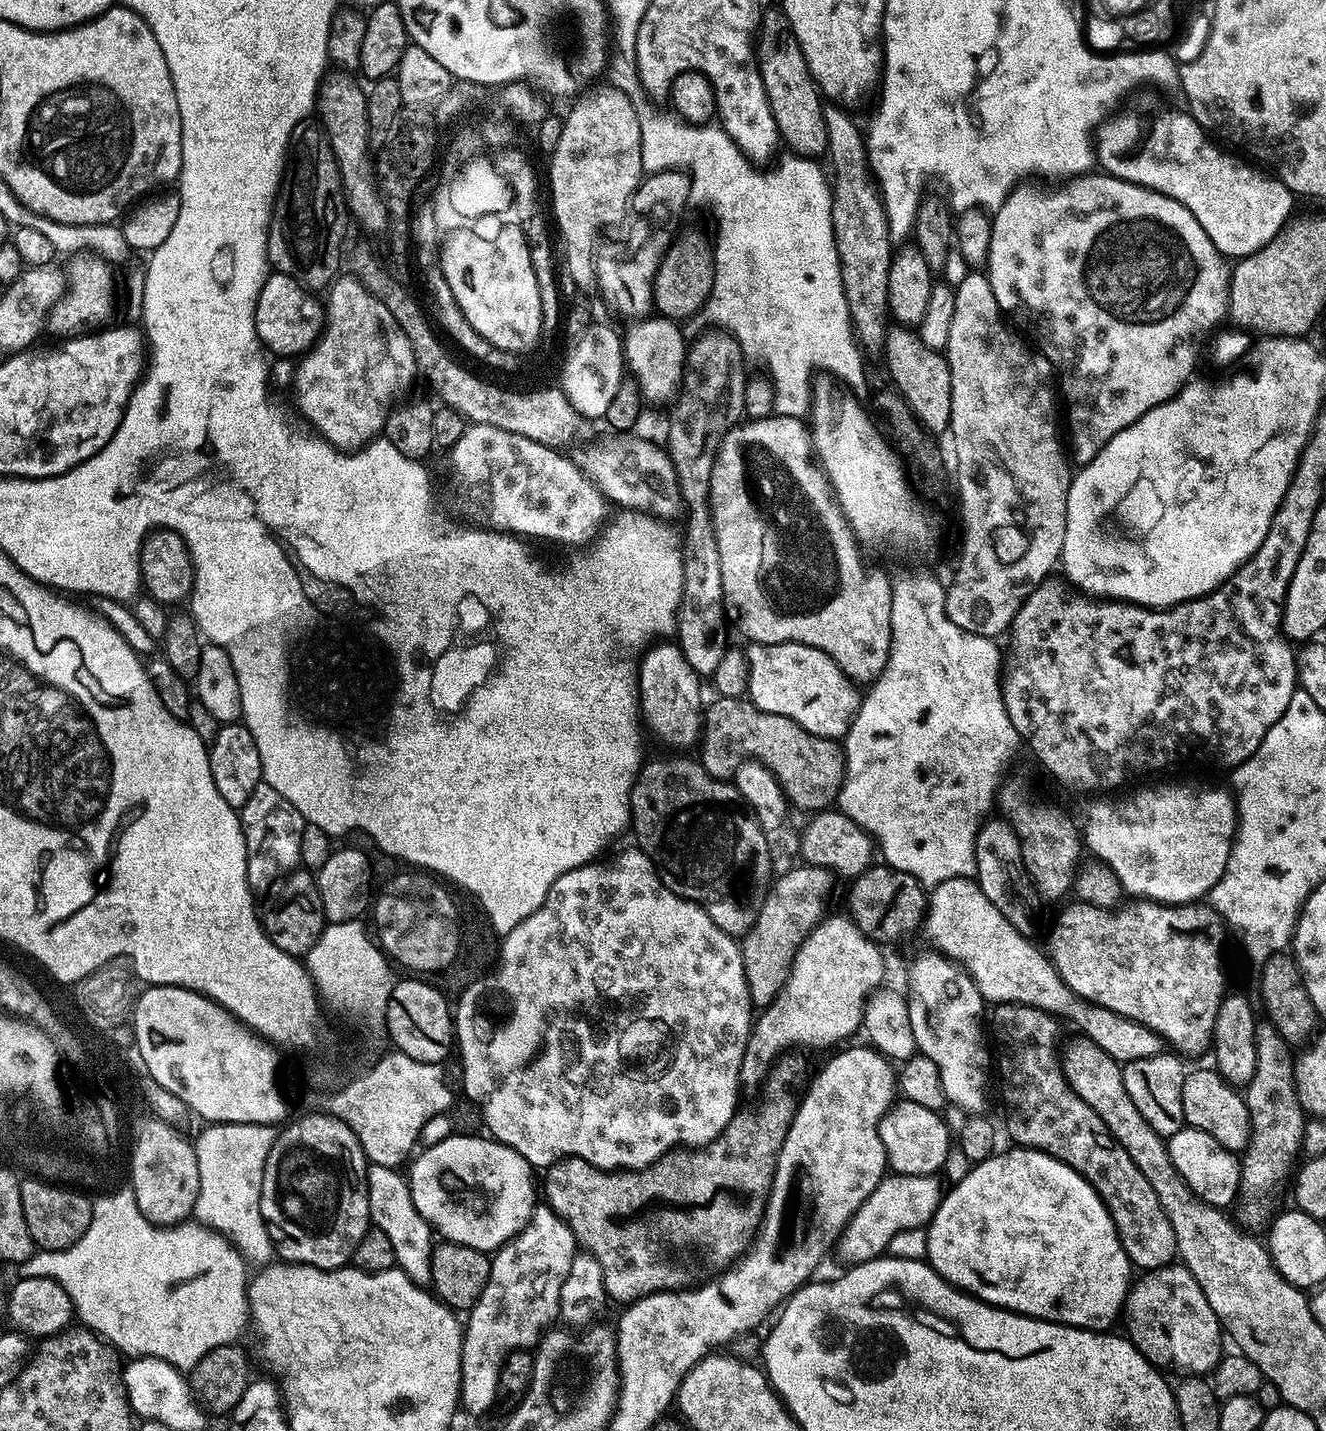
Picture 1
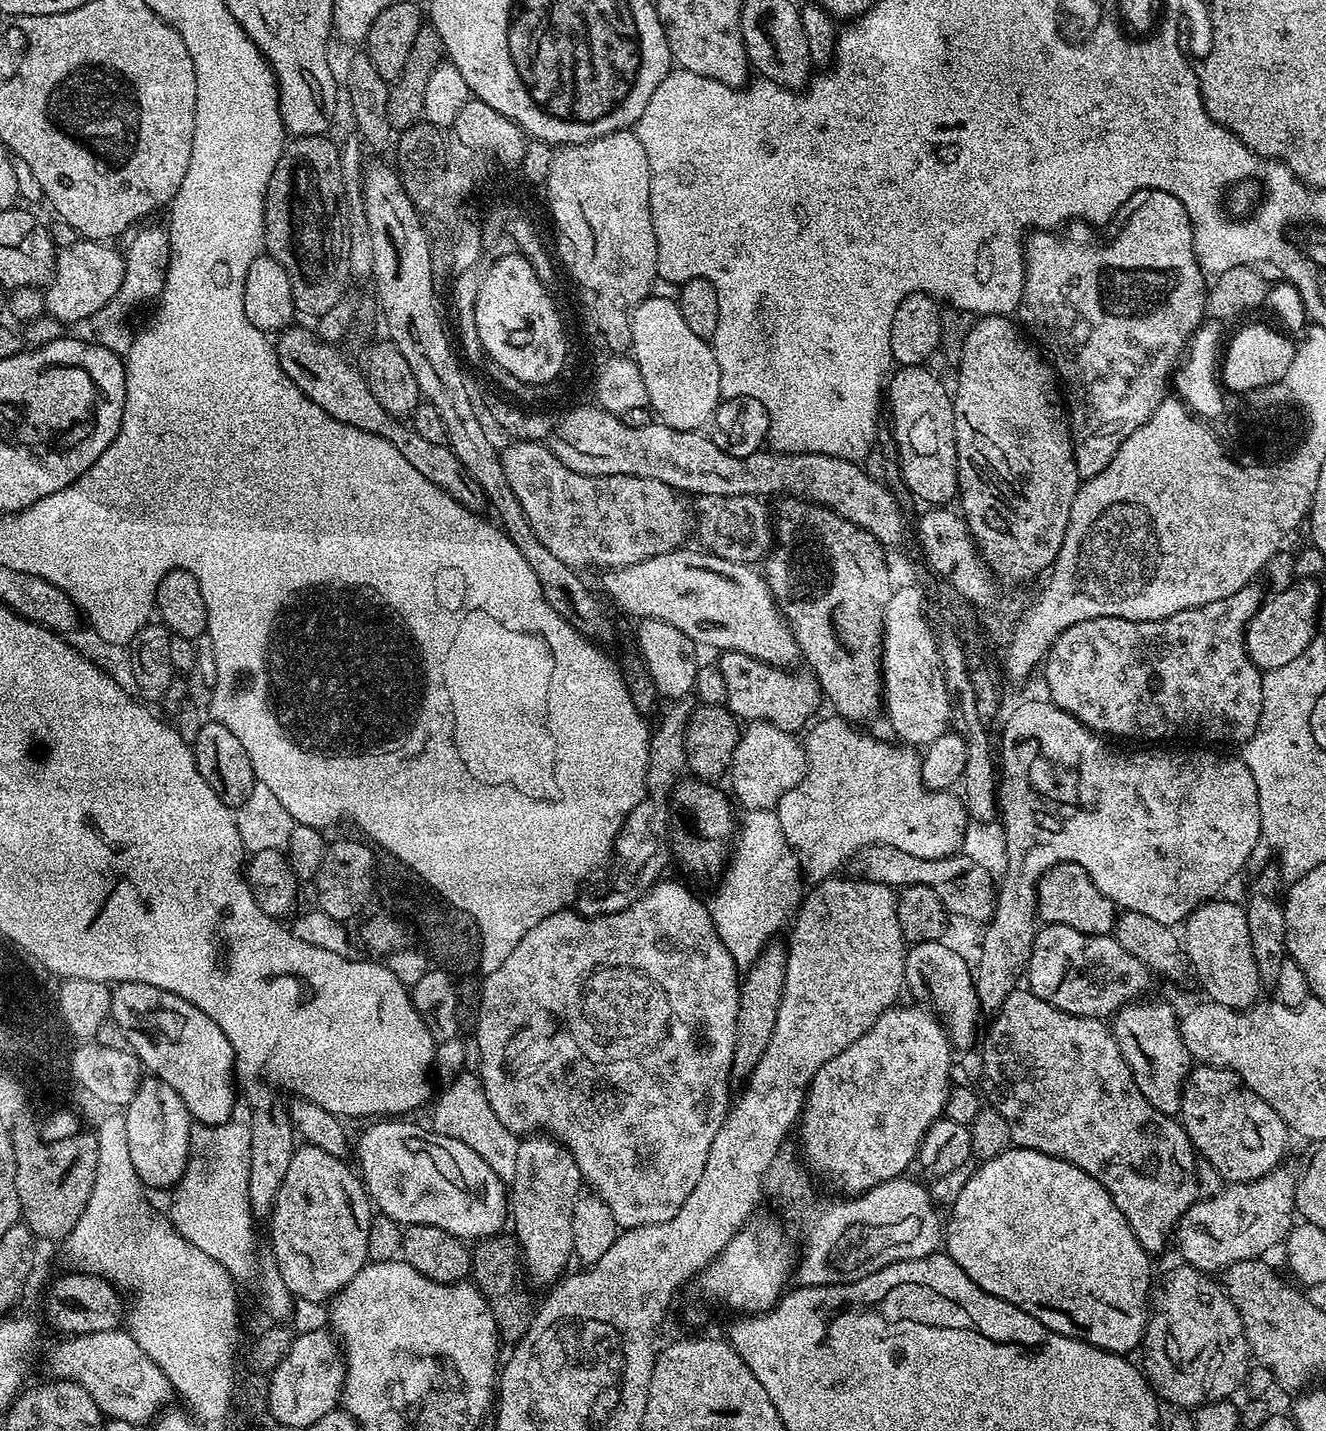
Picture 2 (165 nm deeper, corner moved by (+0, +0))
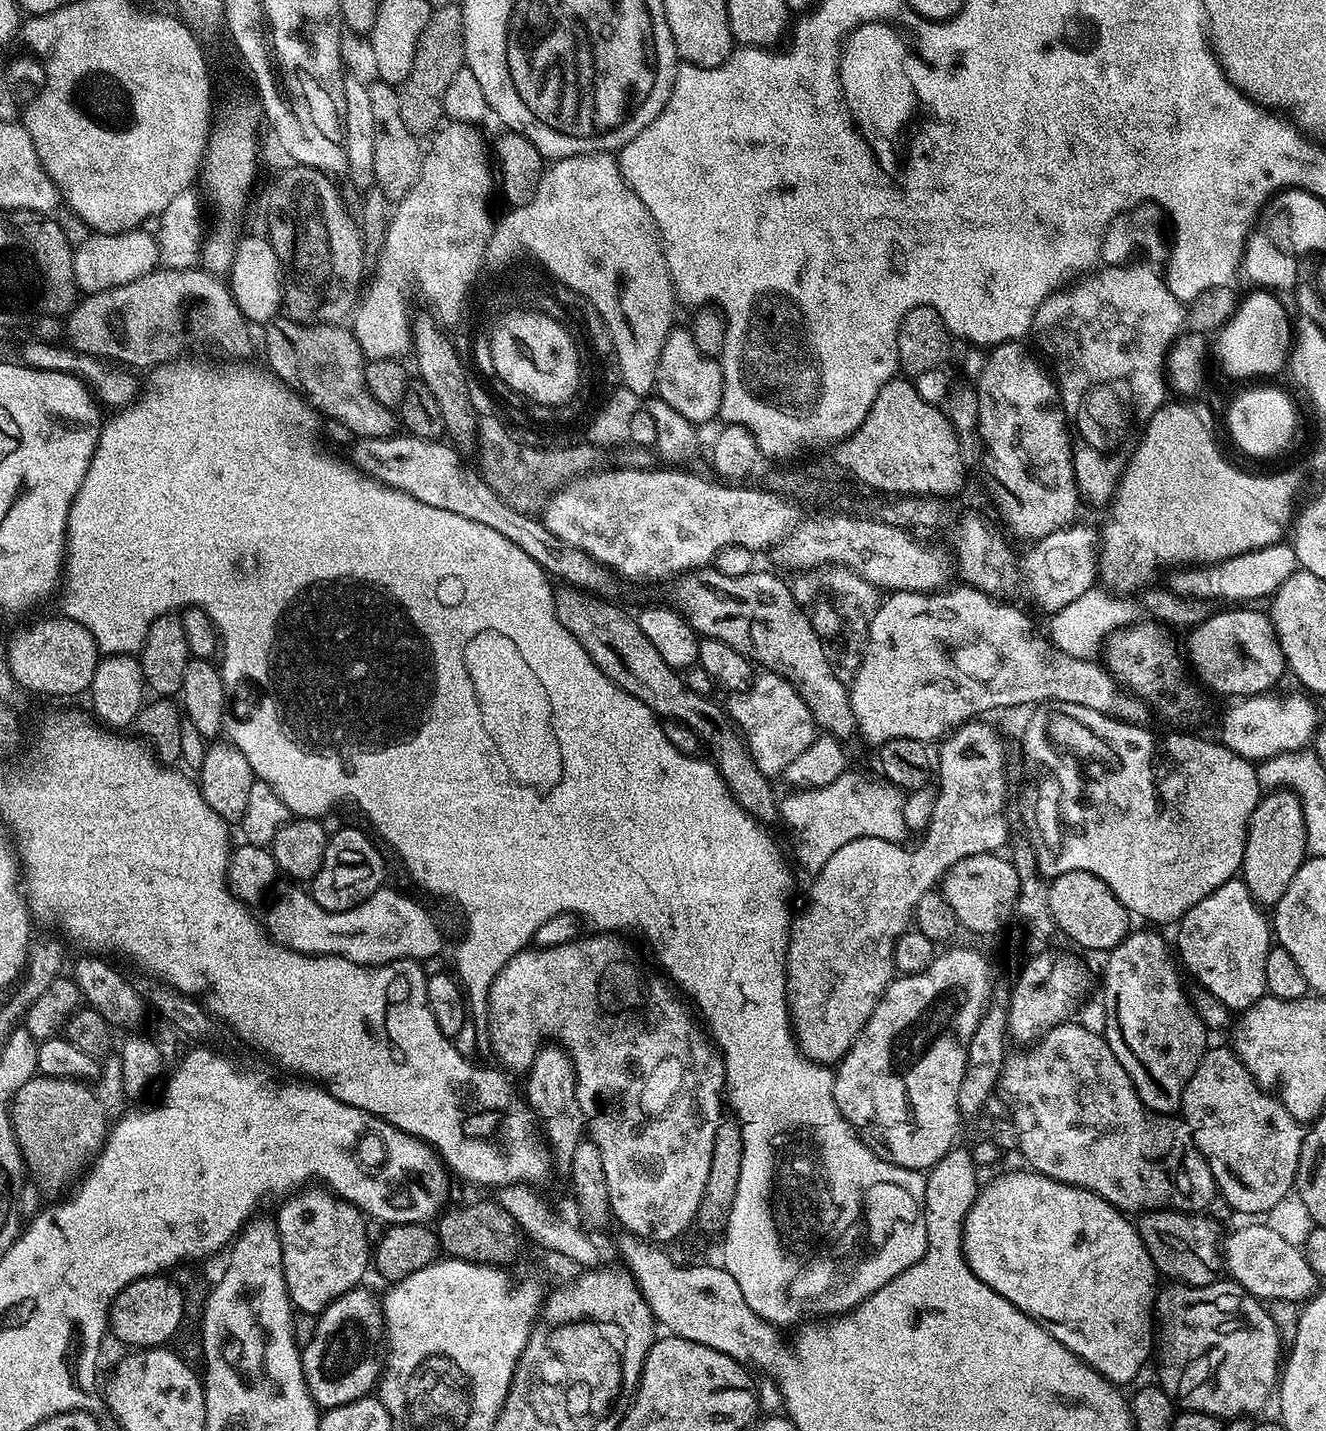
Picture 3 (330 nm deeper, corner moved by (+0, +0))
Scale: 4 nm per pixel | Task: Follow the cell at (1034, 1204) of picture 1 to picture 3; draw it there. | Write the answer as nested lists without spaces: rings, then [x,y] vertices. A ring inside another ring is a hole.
[[[1023,1171],[1008,1172],[1005,1176],[997,1175],[988,1185],[981,1187],[964,1223],[964,1258],[973,1274],[982,1282],[986,1282],[986,1286],[1002,1294],[1002,1298],[1006,1298],[1015,1308],[1025,1312],[1031,1320],[1037,1320],[1055,1340],[1062,1342],[1062,1346],[1069,1348],[1078,1359],[1088,1364],[1095,1372],[1099,1372],[1105,1380],[1111,1380],[1117,1386],[1125,1386],[1124,1384],[1130,1383],[1143,1370],[1148,1355],[1151,1352],[1153,1355],[1154,1352],[1154,1309],[1158,1295],[1158,1273],[1142,1242],[1137,1225],[1133,1221],[1131,1224],[1128,1221],[1131,1219],[1120,1209],[1085,1188],[1051,1180],[1041,1172]]]

